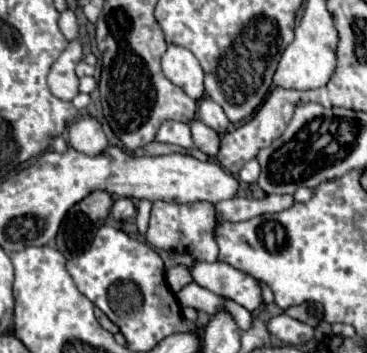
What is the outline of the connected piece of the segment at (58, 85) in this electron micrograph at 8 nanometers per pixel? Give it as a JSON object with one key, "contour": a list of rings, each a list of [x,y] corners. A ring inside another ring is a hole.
{"contour":[[[71,40],[65,52],[59,56],[59,60],[51,66],[51,72],[47,76],[47,84],[53,96],[59,100],[71,102],[79,94],[79,78],[75,74],[77,62],[83,58],[79,40]]]}

